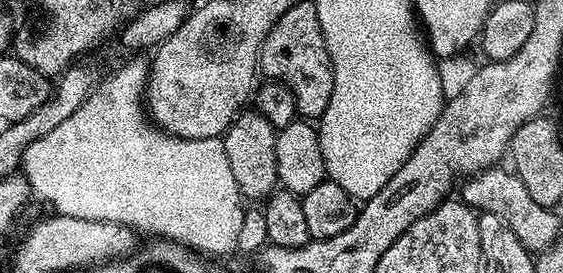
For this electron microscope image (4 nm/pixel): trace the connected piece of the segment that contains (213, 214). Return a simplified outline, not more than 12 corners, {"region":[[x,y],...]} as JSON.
{"region":[[122,65],[22,153],[59,217],[234,253],[221,139],[148,120]]}

